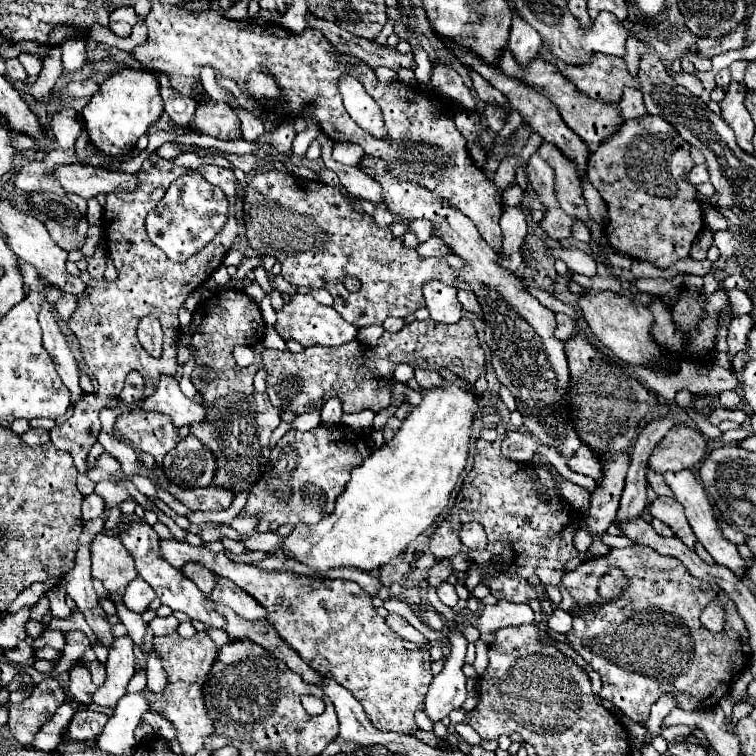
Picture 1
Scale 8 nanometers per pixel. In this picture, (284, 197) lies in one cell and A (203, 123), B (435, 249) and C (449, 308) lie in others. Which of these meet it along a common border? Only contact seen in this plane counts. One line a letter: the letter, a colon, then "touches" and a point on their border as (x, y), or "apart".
A: apart
B: touches (426, 257)
C: touches (434, 280)

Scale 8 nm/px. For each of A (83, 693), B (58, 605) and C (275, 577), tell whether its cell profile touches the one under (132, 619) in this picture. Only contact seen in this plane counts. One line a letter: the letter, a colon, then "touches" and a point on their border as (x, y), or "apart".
A: apart
B: apart
C: apart

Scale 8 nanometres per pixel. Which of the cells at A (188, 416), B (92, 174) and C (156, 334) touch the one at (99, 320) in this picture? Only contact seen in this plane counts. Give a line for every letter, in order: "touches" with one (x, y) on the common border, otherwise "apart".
A: touches (157, 383)
B: touches (127, 190)
C: touches (139, 340)

